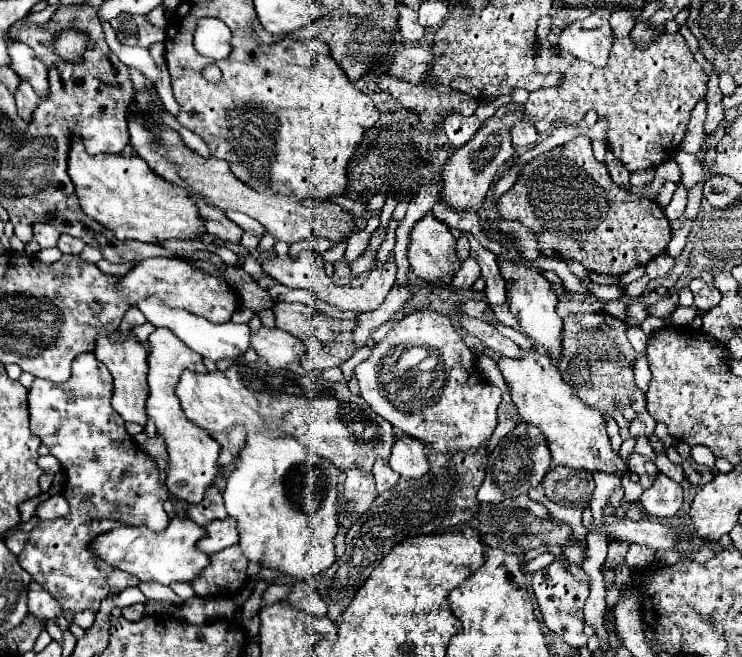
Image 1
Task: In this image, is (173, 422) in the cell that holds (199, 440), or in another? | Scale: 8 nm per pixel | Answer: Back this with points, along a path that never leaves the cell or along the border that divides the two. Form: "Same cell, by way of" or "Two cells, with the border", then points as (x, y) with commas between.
Same cell, by way of (184, 436)

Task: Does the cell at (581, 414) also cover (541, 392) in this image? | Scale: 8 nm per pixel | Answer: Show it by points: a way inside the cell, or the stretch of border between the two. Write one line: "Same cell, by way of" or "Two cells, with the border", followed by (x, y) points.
Same cell, by way of (564, 414)

